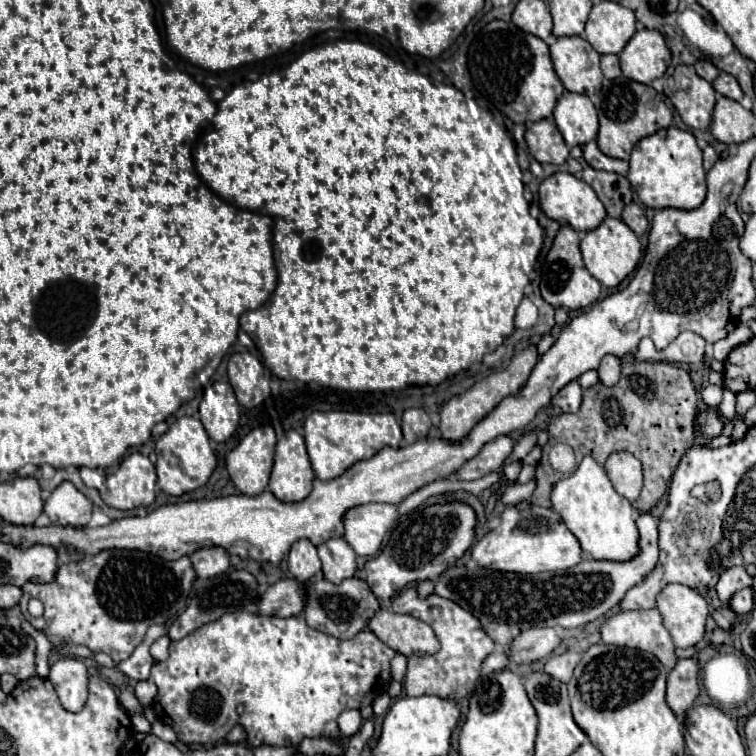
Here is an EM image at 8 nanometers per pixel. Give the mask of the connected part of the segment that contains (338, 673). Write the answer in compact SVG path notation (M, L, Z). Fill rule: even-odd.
M235 611L223 615L215 623L199 627L181 641L171 641L169 659L153 663L151 669L149 681L159 689L153 711L157 719L173 727L179 741L187 745L219 743L235 725L245 729L247 745L253 749L259 745L297 747L303 737L339 739L339 713L345 709L363 709L387 691L391 681L389 661L393 657L395 651L369 629L343 641L311 629L301 615L281 619Z

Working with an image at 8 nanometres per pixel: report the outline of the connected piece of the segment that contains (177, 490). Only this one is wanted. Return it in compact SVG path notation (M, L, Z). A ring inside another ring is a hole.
M179 417L175 419L167 433L163 433L157 441L157 483L159 487L167 493L167 495L173 495L173 497L179 497L183 493L189 493L189 491L195 491L199 487L203 487L215 465L217 465L217 457L209 445L209 435L205 433L205 427L199 419L193 419L193 417Z

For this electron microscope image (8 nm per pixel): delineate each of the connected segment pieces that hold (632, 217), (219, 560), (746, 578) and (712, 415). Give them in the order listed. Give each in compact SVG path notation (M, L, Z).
M629 203L623 209L621 219L623 219L623 223L627 223L627 227L631 227L631 231L635 231L635 235L643 235L649 229L649 221L637 203Z
M199 549L191 555L191 565L199 579L211 579L229 567L229 555L225 549Z
M729 567L727 571L723 571L723 575L717 581L717 595L723 603L729 603L731 595L741 591L743 587L751 587L753 585L753 577L745 571L745 567Z
M715 409L701 411L697 417L697 423L699 423L699 431L707 439L707 443L723 433L723 417Z

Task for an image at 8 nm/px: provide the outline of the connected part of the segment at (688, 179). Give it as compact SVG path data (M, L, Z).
M659 129L657 133L641 139L629 159L629 175L633 189L639 195L639 201L651 209L683 209L691 211L701 207L707 195L705 169L703 169L703 153L697 147L695 136L690 130Z

